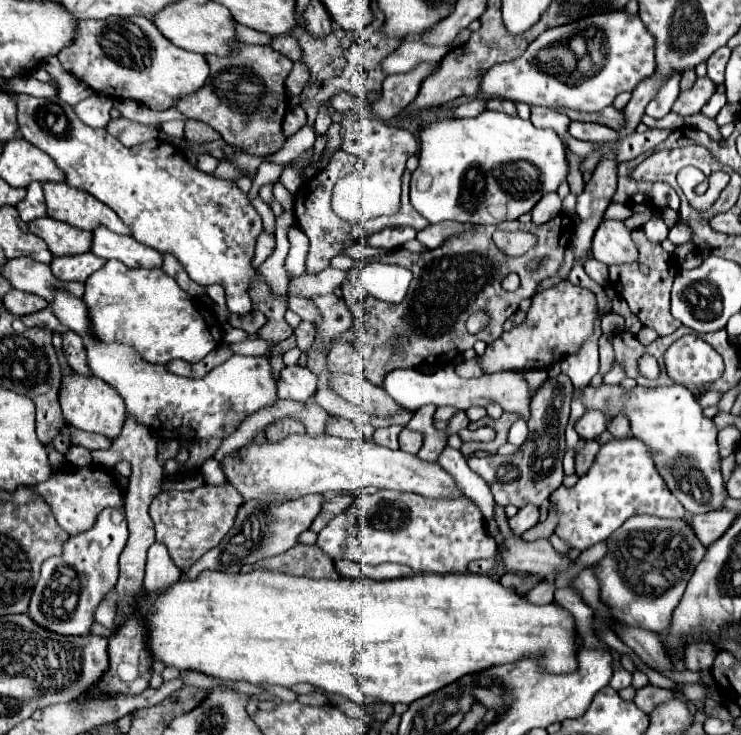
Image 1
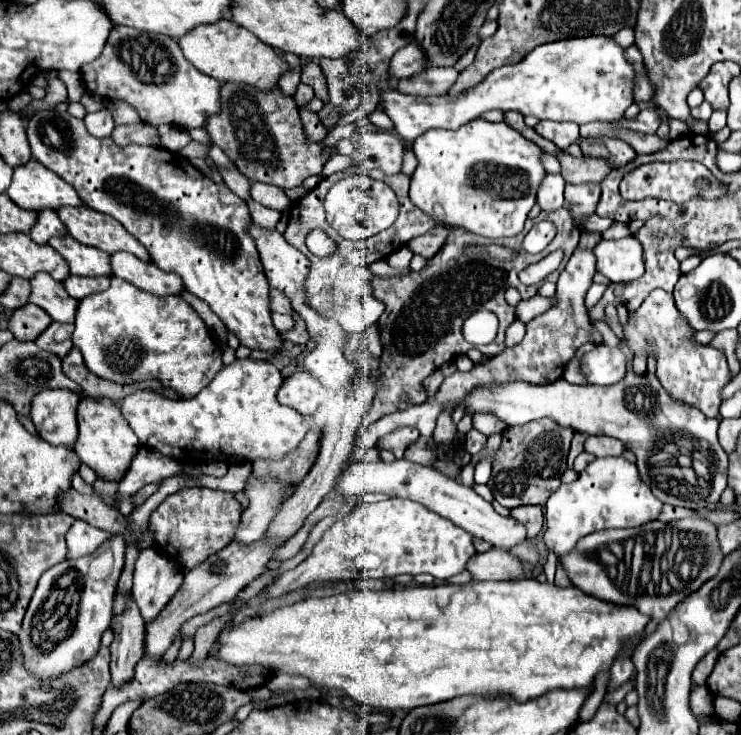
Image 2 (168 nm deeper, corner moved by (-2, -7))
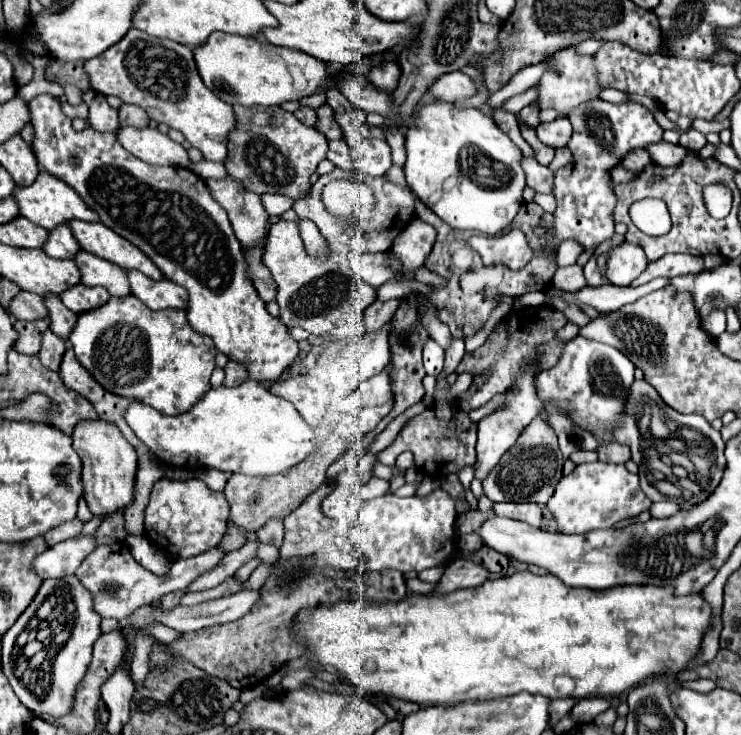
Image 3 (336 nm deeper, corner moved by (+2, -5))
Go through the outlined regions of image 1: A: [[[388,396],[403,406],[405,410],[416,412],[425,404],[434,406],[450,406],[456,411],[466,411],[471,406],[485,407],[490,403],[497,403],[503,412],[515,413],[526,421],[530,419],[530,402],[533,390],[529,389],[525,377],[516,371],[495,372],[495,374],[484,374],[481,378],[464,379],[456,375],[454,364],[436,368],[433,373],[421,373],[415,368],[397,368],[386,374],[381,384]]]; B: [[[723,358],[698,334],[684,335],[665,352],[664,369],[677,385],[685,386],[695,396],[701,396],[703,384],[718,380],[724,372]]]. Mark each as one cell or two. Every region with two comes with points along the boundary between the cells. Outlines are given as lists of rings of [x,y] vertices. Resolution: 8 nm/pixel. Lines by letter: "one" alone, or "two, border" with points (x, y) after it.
A: one
B: one

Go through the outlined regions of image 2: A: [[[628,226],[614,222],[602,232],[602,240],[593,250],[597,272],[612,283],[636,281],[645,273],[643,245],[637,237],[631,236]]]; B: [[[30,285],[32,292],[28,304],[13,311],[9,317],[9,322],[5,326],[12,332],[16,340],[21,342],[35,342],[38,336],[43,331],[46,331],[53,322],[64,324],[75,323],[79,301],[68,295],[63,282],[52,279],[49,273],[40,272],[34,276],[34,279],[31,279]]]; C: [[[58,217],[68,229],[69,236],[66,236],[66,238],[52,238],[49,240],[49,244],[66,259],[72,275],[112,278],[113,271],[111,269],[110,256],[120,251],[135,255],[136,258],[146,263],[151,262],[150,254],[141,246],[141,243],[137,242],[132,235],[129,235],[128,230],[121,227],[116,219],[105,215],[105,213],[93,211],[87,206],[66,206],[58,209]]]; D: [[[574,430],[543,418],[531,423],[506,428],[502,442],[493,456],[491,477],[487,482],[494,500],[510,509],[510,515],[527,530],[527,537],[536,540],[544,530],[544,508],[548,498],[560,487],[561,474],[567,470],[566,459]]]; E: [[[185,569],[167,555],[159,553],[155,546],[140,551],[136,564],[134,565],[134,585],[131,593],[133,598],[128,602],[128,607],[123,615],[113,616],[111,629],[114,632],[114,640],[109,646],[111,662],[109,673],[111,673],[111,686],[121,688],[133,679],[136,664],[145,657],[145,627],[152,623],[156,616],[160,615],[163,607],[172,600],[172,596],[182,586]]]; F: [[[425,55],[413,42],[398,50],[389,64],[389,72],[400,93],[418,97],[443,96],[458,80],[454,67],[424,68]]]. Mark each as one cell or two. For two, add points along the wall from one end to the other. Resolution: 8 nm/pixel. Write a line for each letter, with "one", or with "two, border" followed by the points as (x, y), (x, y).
A: two, border (630, 236), (616, 239), (602, 240)
B: two, border (28, 302), (39, 306), (52, 322)
C: two, border (69, 236), (84, 244), (104, 250), (111, 255)
D: two, border (543, 508), (537, 504), (523, 504), (510, 509)
E: two, border (132, 598), (141, 618), (146, 624)
F: two, border (423, 67), (417, 74), (395, 81)

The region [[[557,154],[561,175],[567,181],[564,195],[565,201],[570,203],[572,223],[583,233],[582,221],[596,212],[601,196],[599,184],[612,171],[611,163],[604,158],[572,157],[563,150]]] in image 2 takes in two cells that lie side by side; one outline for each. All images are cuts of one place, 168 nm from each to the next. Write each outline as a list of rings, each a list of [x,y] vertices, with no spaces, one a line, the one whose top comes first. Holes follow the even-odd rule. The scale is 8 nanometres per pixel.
[[[562,151],[557,152],[556,158],[561,165],[561,175],[567,183],[579,184],[592,182],[600,184],[602,179],[612,171],[611,163],[604,158],[572,157]]]
[[[592,182],[567,183],[564,195],[565,201],[570,203],[569,213],[574,227],[582,233],[585,232],[582,221],[596,212],[596,208],[600,202],[601,188],[599,184]]]

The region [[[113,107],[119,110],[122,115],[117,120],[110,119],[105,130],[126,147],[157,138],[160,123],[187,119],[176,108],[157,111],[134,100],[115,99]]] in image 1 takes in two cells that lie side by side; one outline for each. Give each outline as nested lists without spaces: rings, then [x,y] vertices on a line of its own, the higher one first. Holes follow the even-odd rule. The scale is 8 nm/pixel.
[[[115,99],[113,107],[119,110],[121,117],[138,122],[145,125],[153,125],[160,127],[160,123],[171,120],[186,120],[176,108],[167,108],[167,110],[152,110],[139,102],[127,99]]]
[[[119,117],[117,120],[110,119],[110,123],[105,128],[114,139],[118,139],[126,147],[157,138],[158,129],[157,126],[133,122],[124,117]]]

